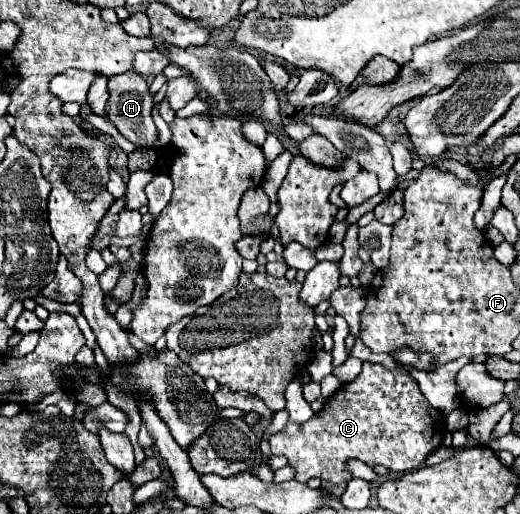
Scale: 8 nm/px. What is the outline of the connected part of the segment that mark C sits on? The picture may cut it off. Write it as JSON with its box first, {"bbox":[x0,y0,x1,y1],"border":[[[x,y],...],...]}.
{"bbox":[270,363,444,485],"border":[[[364,363],[360,375],[340,387],[310,421],[288,423],[272,435],[270,449],[274,455],[288,457],[288,463],[296,469],[296,481],[320,477],[338,485],[350,479],[344,469],[346,459],[360,459],[370,467],[384,465],[396,473],[418,469],[442,445],[444,425],[444,415],[428,403],[406,371],[388,371],[382,365]]]}

